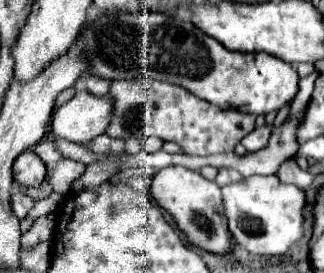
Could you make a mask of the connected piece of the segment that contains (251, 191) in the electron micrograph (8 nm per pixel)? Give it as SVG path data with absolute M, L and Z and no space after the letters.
M252 175L242 183L222 187L224 209L236 245L254 255L284 255L296 241L304 237L306 191L282 183L278 175Z

